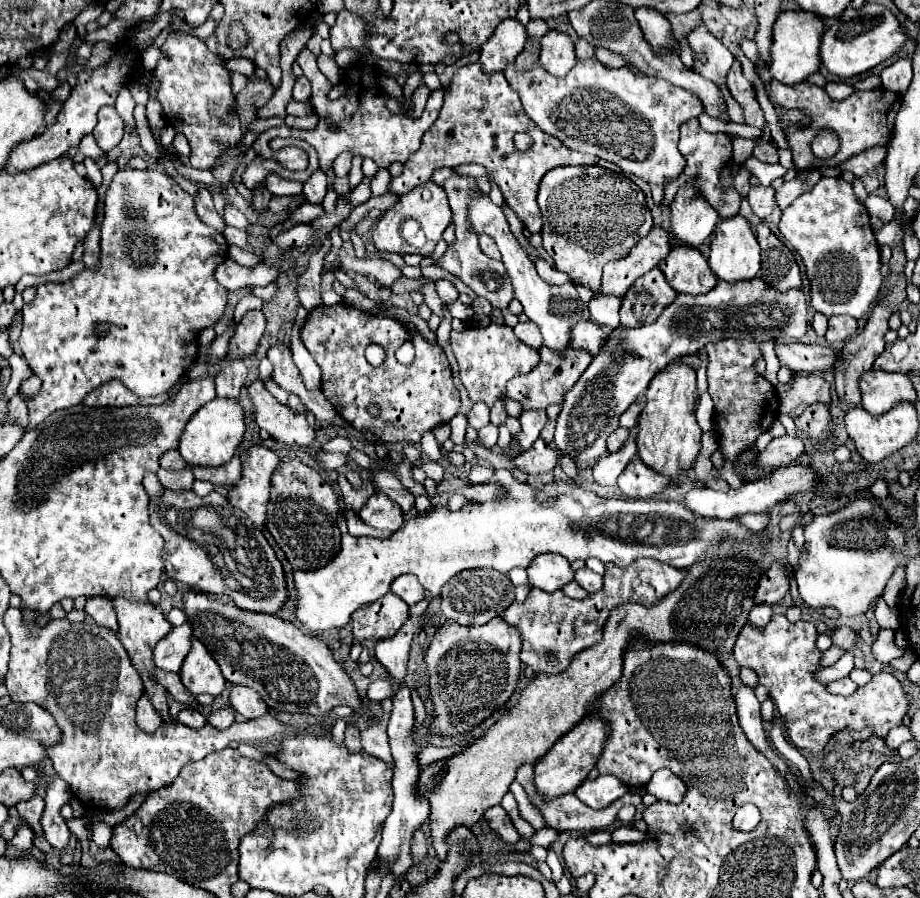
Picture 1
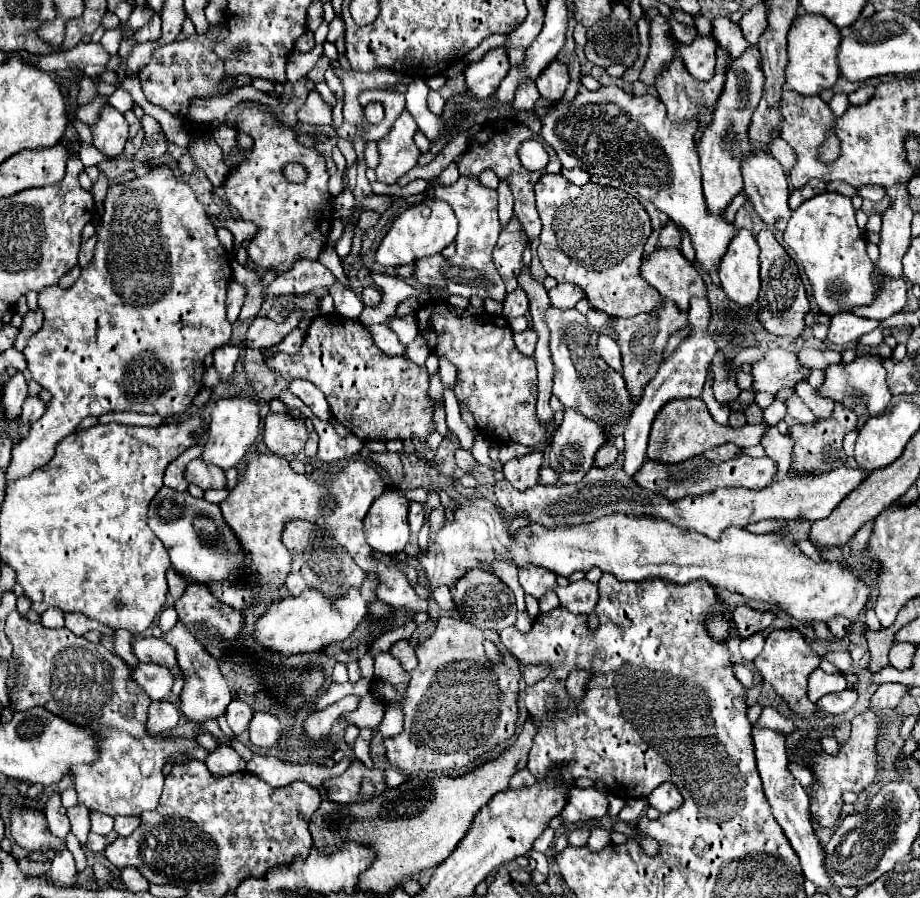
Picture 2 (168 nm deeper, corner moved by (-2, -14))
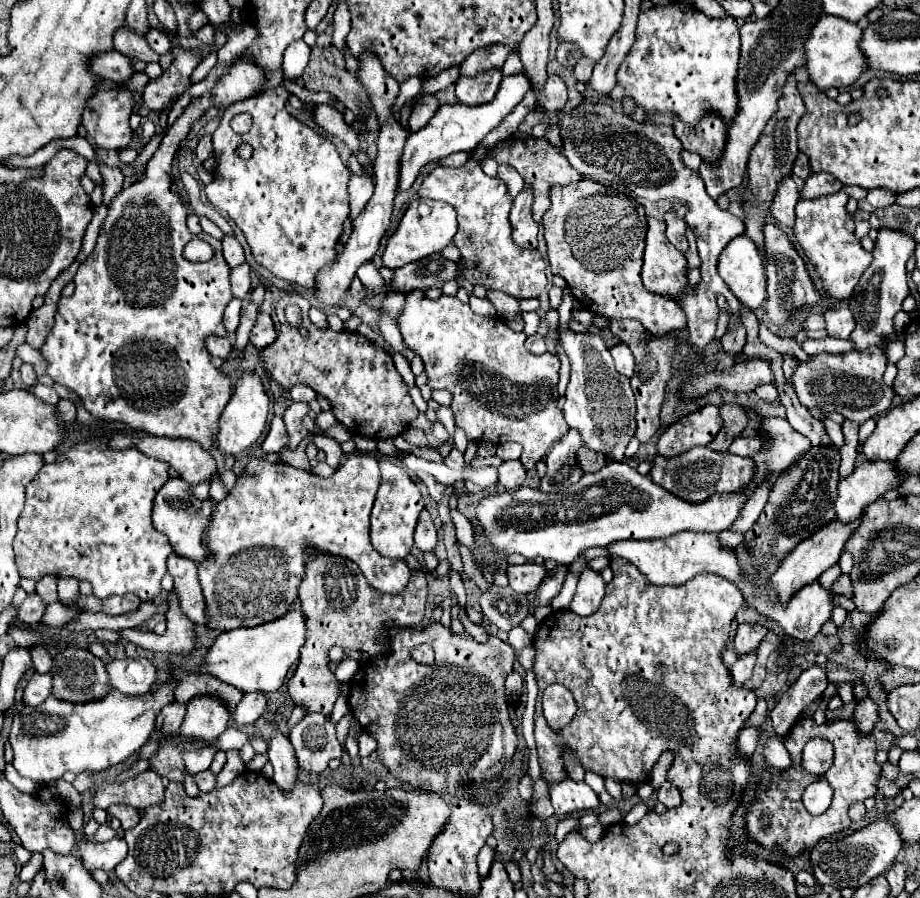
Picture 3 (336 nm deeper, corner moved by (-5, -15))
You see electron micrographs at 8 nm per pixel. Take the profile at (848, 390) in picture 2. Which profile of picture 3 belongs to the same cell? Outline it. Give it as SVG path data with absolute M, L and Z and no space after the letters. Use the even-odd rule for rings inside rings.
M869 347L865 351L849 351L841 355L813 355L809 363L799 363L793 375L795 393L807 409L821 407L825 411L837 411L845 419L863 423L871 417L885 413L891 407L893 389L883 383L883 373L887 367L887 355L879 347Z

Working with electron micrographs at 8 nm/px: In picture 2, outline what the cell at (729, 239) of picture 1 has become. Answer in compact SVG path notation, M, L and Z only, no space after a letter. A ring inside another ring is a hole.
M738 230L718 268L722 288L740 306L752 306L760 290L758 244L750 230Z

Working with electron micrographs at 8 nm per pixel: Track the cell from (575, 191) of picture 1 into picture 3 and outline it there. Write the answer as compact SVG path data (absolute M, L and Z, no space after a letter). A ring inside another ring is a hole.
M581 179L575 185L555 185L551 187L551 207L543 215L543 227L553 275L559 275L567 281L571 293L587 311L609 319L639 319L651 333L669 333L687 327L687 317L673 299L651 295L641 283L639 271L643 265L647 215L643 205L637 203L633 197L591 179Z

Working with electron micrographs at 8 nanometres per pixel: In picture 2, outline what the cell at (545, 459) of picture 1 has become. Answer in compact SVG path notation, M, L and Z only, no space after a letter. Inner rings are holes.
M542 452L514 458L514 460L504 464L502 474L514 488L526 490L526 488L530 488L530 486L534 486L538 482L538 478L540 478L538 472L540 472L542 460L544 460Z

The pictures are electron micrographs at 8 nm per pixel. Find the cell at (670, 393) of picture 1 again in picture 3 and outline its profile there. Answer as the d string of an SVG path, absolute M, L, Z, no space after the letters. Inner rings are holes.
M705 405L671 423L657 441L657 453L663 457L679 457L693 447L709 445L721 427L723 419L719 415L719 407Z

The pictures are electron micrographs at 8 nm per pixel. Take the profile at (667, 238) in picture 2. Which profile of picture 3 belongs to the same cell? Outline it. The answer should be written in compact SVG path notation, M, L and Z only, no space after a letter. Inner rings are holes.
M669 211L669 213L665 215L665 223L667 223L667 239L669 239L669 243L685 243L685 251L687 251L685 221L679 219L673 211Z

